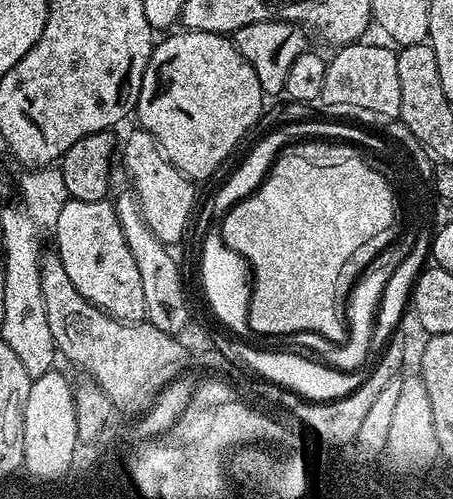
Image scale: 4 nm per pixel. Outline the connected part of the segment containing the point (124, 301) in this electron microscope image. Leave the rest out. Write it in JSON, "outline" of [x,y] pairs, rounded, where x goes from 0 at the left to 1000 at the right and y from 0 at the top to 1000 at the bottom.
{"outline":[[[150,399],[137,413],[137,429],[128,429],[121,471],[121,503],[130,505],[137,533],[146,533],[146,549],[155,555],[155,565],[163,565],[163,575],[172,579],[172,589],[181,589],[181,597],[256,641],[309,645],[320,639],[322,597],[313,597],[313,557],[305,549],[305,525],[296,525],[296,509],[287,509],[287,493],[278,493],[278,469],[269,469],[260,429],[238,401],[181,405]]]}

